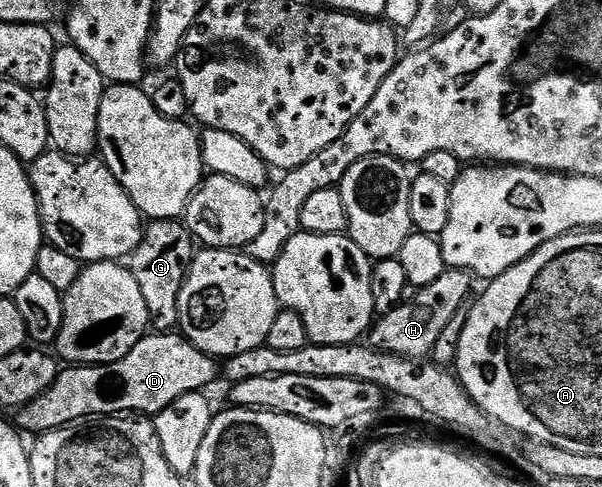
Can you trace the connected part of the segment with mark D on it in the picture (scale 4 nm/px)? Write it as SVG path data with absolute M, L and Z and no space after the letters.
M148 333L142 341L133 345L133 349L121 361L105 363L102 365L71 365L60 370L55 383L41 397L31 403L18 408L18 426L24 432L55 431L58 427L69 427L73 423L90 420L92 417L106 417L108 415L121 415L124 413L142 413L147 417L154 417L164 411L173 401L182 395L202 392L215 379L216 360L206 355L183 338L179 333Z

